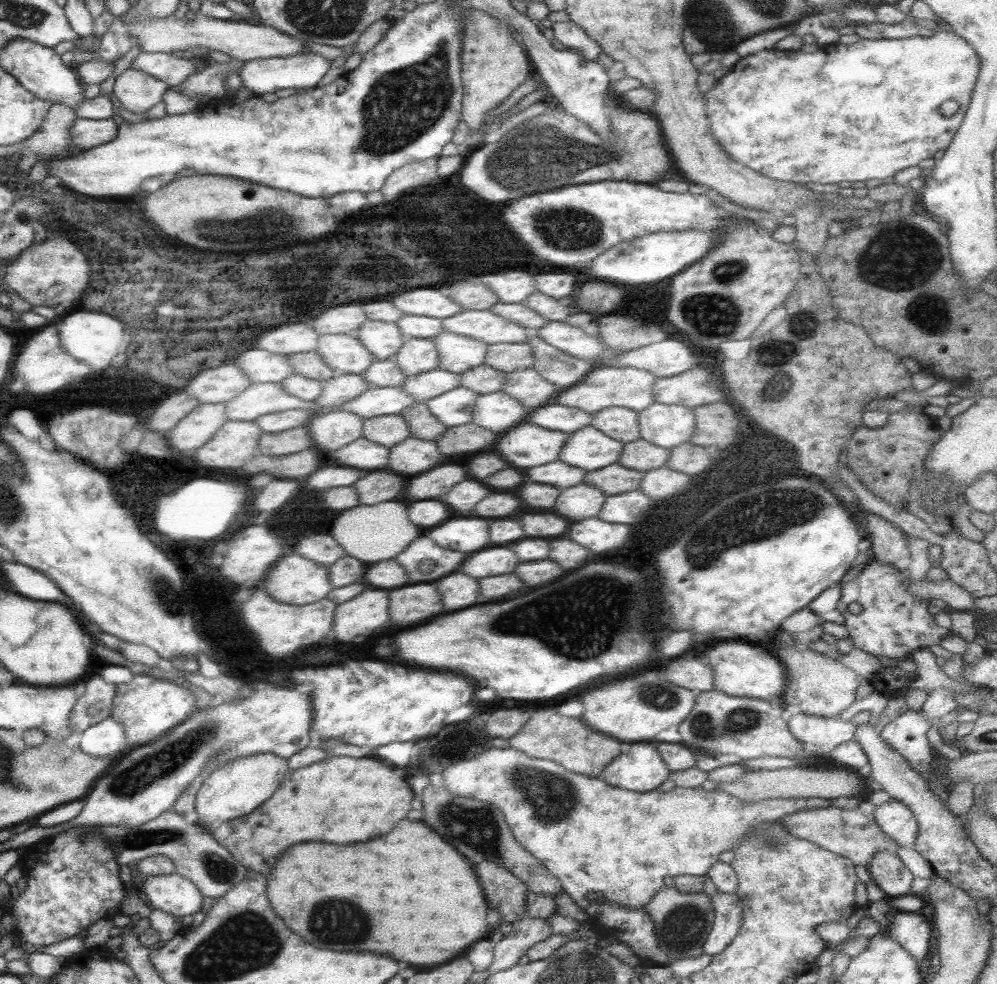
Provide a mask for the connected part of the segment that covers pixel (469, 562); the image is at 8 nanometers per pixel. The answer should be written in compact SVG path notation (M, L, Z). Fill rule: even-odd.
M489 548L471 554L463 564L461 572L465 572L471 578L485 578L485 576L499 576L509 574L519 564L517 556L509 548Z

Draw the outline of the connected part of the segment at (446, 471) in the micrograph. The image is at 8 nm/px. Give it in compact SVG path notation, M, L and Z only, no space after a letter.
M445 464L411 478L403 492L409 500L437 499L437 496L445 494L451 486L467 479L465 468L461 468L459 464Z

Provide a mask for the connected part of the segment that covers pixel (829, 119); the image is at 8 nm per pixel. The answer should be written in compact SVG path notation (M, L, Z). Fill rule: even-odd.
M939 28L933 30L933 34L927 37L918 35L909 38L879 39L879 40L857 40L849 46L838 43L829 43L813 54L805 54L800 51L781 51L774 48L770 50L759 50L755 54L749 54L745 58L739 58L729 70L715 80L711 89L703 94L705 98L705 116L709 120L709 130L713 140L734 159L737 164L742 164L773 180L803 184L837 184L841 180L845 182L865 182L865 180L889 181L899 170L915 166L920 160L931 158L937 150L943 150L953 138L957 127L963 120L963 115L969 104L971 89L975 85L979 71L979 60L974 56L973 50L953 32L945 32ZM953 100L957 103L957 110L951 116L939 114L939 106L942 102Z

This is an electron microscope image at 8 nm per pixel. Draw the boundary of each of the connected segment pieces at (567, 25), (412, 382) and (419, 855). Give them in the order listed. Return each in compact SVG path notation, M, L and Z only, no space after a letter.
M571 21L552 23L551 28L555 41L565 49L577 52L582 58L595 60L601 54L601 48Z
M439 368L407 376L402 380L402 390L414 399L414 403L426 403L443 392L458 387L459 375Z
M401 820L391 832L387 832L385 836L379 836L379 838L375 838L371 842L365 842L365 844L333 846L333 844L323 844L323 842L309 842L309 844L291 846L289 850L285 850L285 854L281 854L281 858L271 868L271 872L267 876L265 889L271 910L285 922L285 926L289 926L289 930L293 930L295 934L299 934L311 946L321 946L321 948L339 950L339 952L359 952L359 950L373 952L373 954L381 954L381 956L393 958L397 962L409 964L413 968L445 964L445 962L453 960L451 956L457 958L469 944L473 944L473 942L477 942L481 938L487 939L489 934L487 926L485 926L485 916L487 916L488 907L486 901L483 900L484 893L479 888L479 882L477 882L475 874L473 874L471 864L453 846L449 846L447 842L443 842L439 838L439 834L433 834L433 830L427 828L421 822Z

